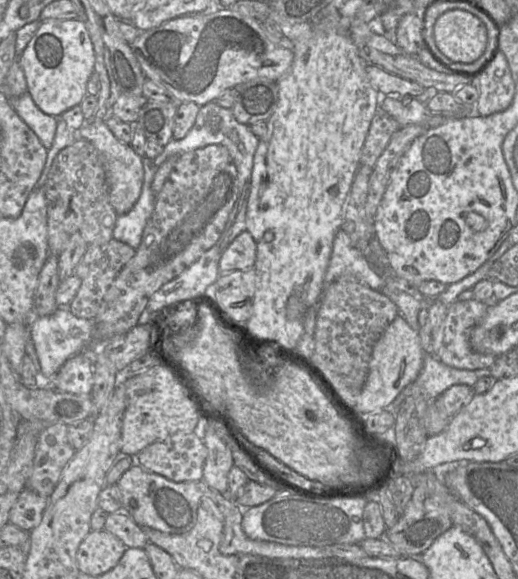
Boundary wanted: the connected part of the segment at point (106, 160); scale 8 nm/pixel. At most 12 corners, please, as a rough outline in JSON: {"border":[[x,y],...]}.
{"border":[[103,120],[86,121],[78,138],[98,151],[117,215],[137,202],[143,158]]}

